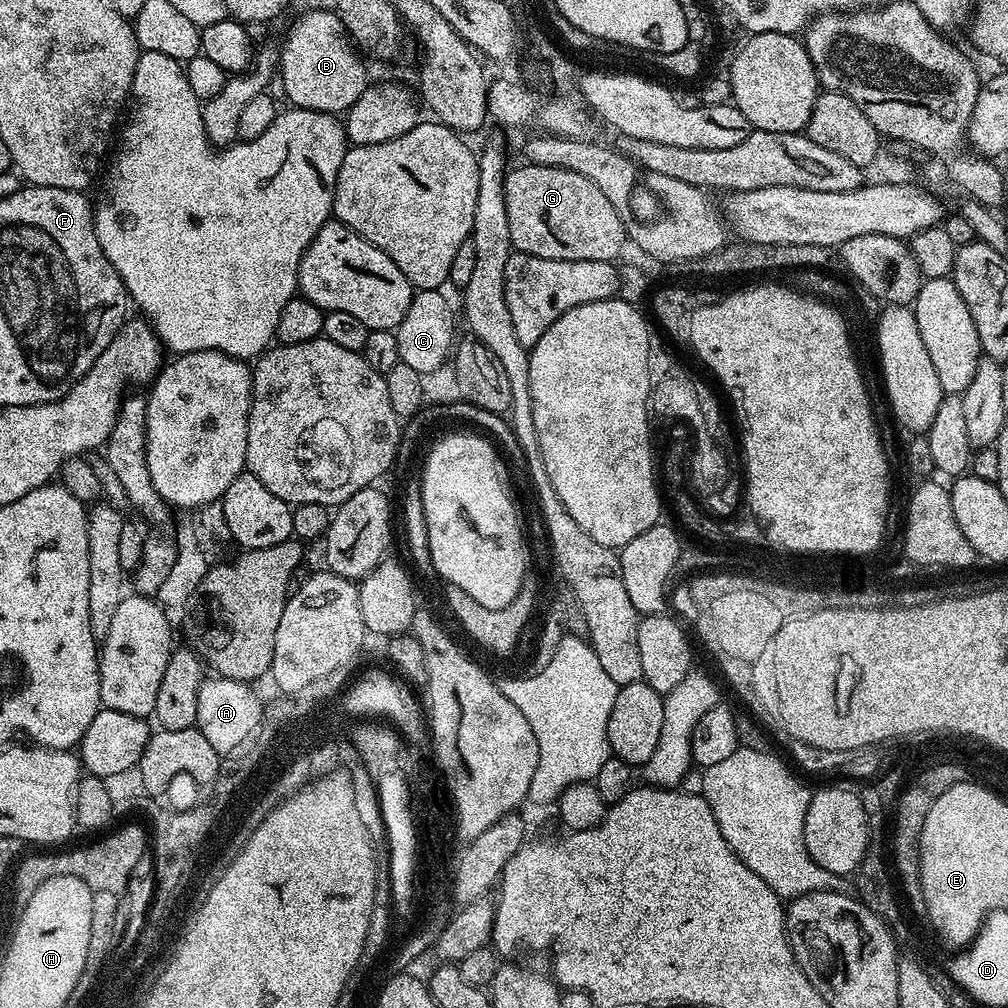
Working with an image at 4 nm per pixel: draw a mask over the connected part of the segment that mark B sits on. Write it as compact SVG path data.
M331 9L314 10L306 13L295 22L284 42L284 46L281 45L278 84L280 80L285 94L288 95L287 103L293 108L344 114L354 106L366 87L363 62L365 63L363 57L348 38L348 33L342 26L341 20L337 18L335 11Z

